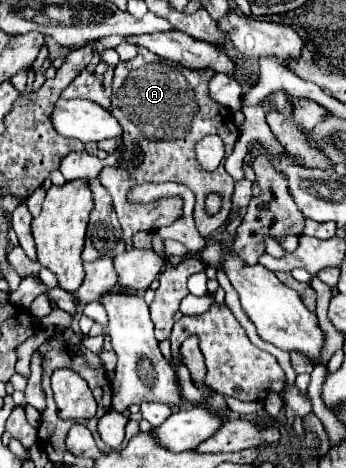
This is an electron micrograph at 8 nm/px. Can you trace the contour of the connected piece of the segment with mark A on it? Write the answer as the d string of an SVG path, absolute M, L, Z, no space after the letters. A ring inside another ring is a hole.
M140 48L138 56L128 62L120 62L114 68L114 84L112 84L112 114L116 120L120 120L120 126L124 128L124 140L122 144L126 150L132 150L132 144L138 142L144 150L144 162L138 168L112 168L104 166L100 172L102 186L112 194L114 208L118 212L118 220L124 232L126 248L132 248L130 238L140 230L150 228L162 228L176 220L176 202L172 198L156 200L150 204L130 204L126 200L126 194L132 186L140 182L180 182L187 184L196 194L196 208L194 208L194 220L200 236L208 238L214 230L218 230L232 208L232 192L234 192L234 180L226 174L224 164L220 164L214 172L204 170L198 160L194 146L198 140L202 140L208 134L216 134L222 138L226 146L226 154L232 152L236 140L238 140L238 126L232 120L232 112L208 96L208 82L214 76L214 70L190 70L182 64L160 60L160 56ZM210 192L222 194L222 210L216 216L206 214L204 210L204 198Z

